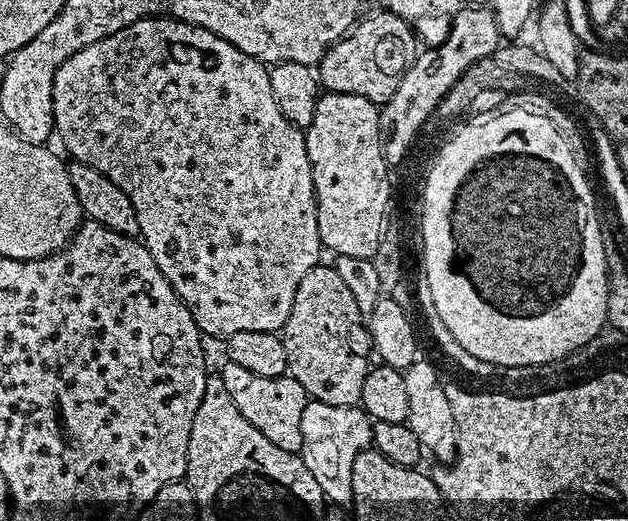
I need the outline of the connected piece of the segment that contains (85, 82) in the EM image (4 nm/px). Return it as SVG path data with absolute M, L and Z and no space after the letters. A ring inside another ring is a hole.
M146 21L143 25L118 31L118 35L110 35L110 39L102 39L73 55L54 71L50 84L55 140L60 140L67 152L94 163L102 175L114 179L114 183L122 187L130 199L139 236L143 237L161 271L172 280L174 287L178 287L197 322L204 327L209 325L224 339L246 331L283 331L298 303L298 295L302 295L302 283L306 283L312 272L320 268L318 255L321 254L324 240L320 230L320 188L314 175L314 163L310 159L308 135L301 122L286 115L282 99L278 99L278 91L274 91L272 65L226 35L201 25Z

